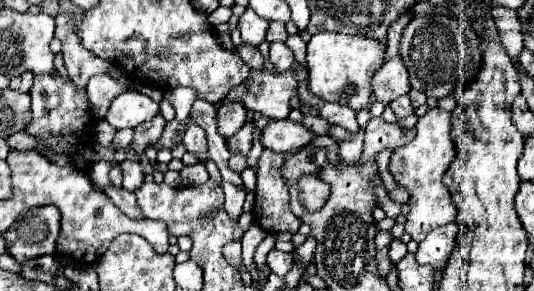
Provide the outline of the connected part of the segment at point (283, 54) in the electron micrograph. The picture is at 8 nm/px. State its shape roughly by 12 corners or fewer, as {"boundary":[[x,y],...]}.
{"boundary":[[284,42],[270,44],[270,62],[278,72],[294,64]]}

